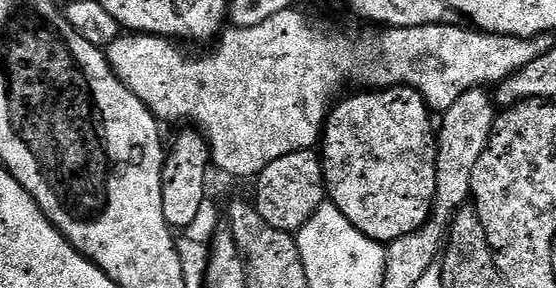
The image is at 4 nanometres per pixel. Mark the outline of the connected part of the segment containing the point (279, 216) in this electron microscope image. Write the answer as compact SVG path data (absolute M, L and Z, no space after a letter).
M300 150L279 157L259 174L255 180L257 188L253 203L256 210L271 228L295 234L305 226L327 200L325 174L322 172L320 155L314 150Z

